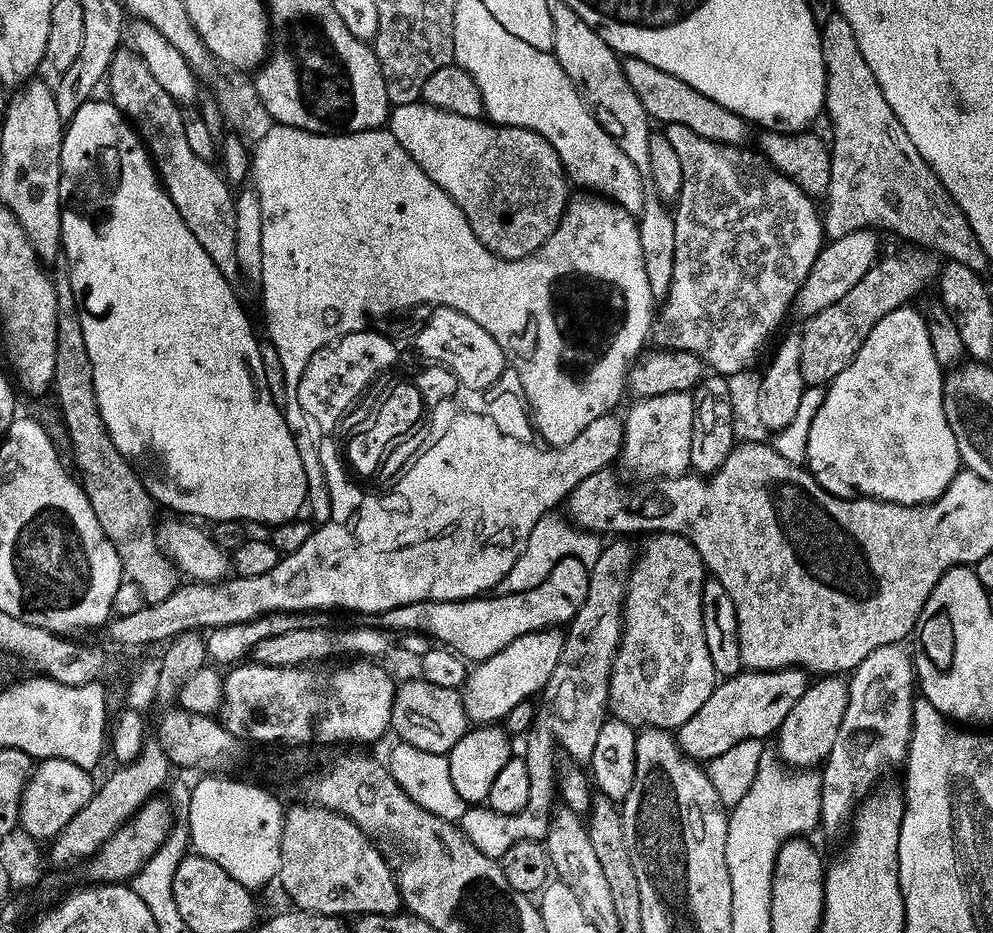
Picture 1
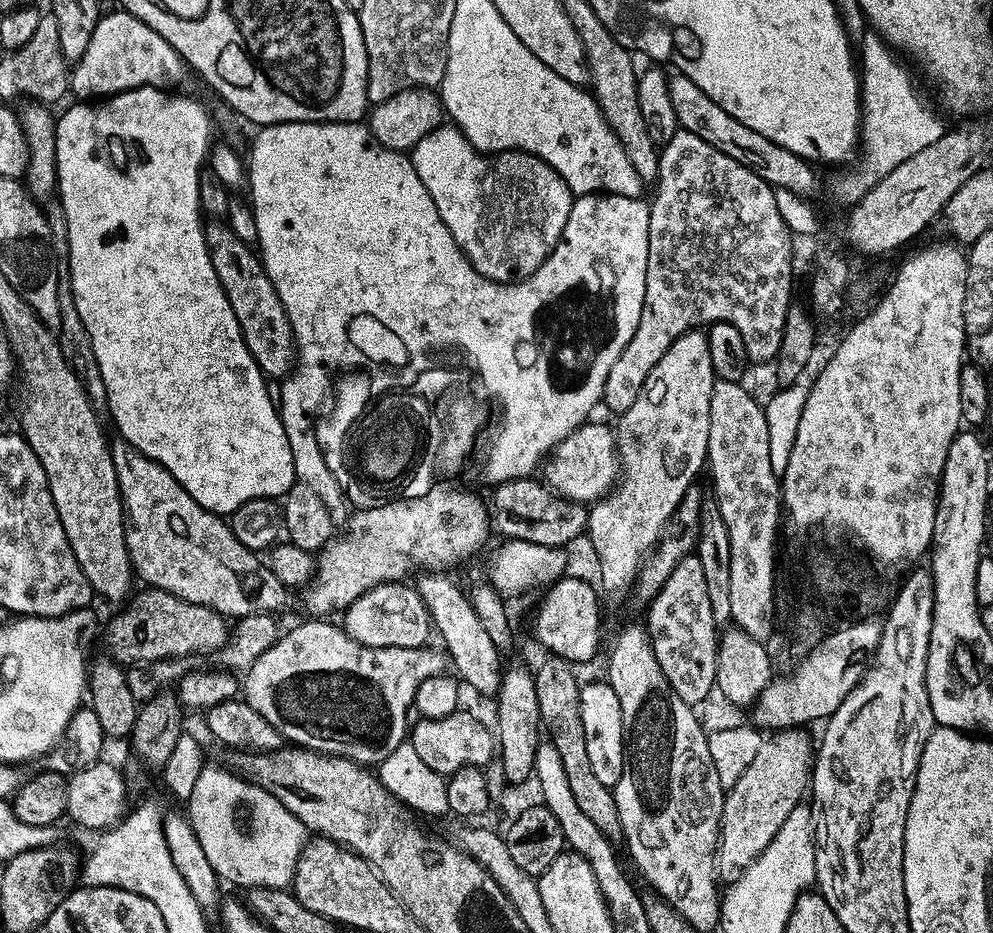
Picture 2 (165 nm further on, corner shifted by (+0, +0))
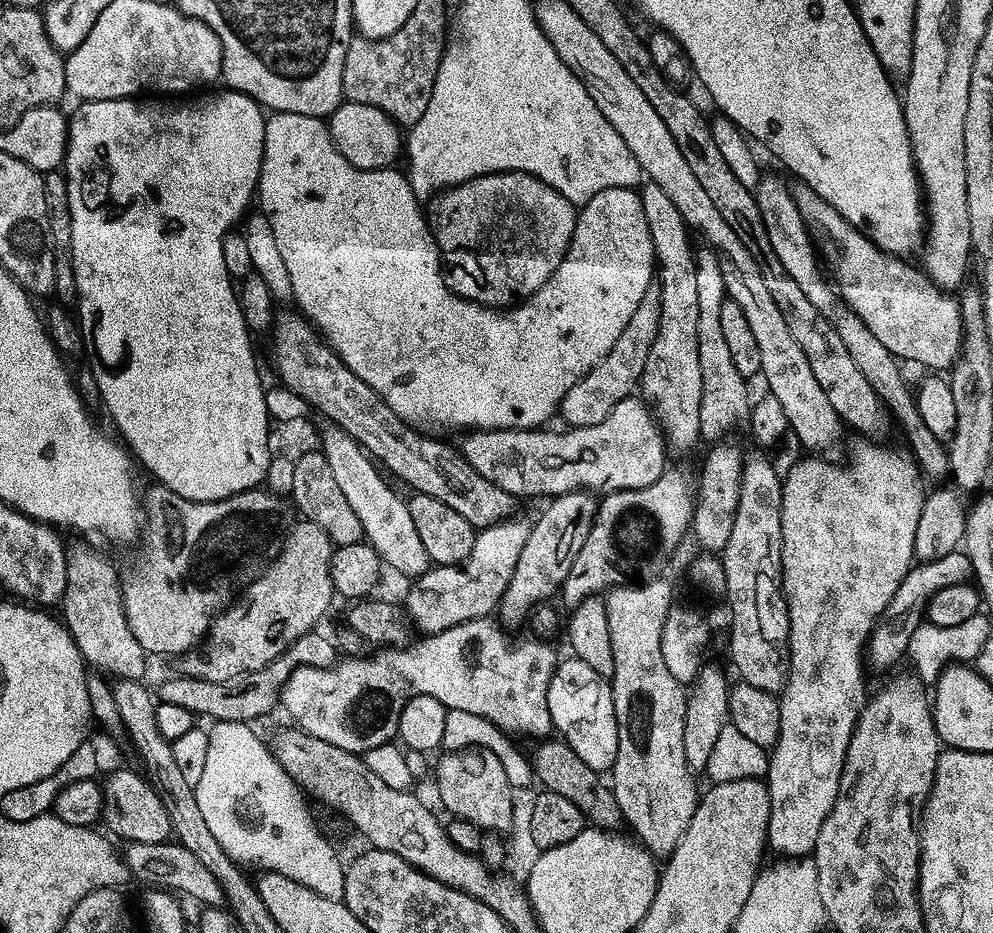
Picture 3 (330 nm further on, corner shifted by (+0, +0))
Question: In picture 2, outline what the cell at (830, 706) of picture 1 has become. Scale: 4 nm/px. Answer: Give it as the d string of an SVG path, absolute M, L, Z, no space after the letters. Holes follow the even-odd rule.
M786 728L775 733L773 740L765 738L758 746L758 754L742 778L727 789L724 797L724 818L720 826L719 843L722 852L739 866L753 864L770 846L774 834L790 818L790 810L805 799L810 788L814 763L814 744L808 741L807 731Z

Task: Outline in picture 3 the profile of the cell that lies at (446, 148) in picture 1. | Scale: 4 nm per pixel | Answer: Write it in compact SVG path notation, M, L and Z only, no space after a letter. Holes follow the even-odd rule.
M495 172L489 176L476 176L464 184L457 184L454 188L441 191L439 194L431 197L429 204L432 205L429 208L427 205L426 219L428 227L432 230L432 236L436 240L436 247L443 253L442 271L446 286L455 296L460 296L463 300L475 300L476 303L490 308L504 310L533 296L552 277L554 270L558 270L558 266L564 261L564 255L568 252L568 244L576 232L576 217L578 212L574 205L566 198L562 198L562 194L558 194L558 190L546 186L546 182L542 182L539 178L532 176L528 172Z

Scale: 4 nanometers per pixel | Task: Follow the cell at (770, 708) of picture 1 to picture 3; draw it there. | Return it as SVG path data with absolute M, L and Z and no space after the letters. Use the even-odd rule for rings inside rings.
M957 550L940 556L936 560L928 560L917 563L908 569L904 575L904 581L894 590L894 598L886 606L884 615L876 622L876 627L872 629L872 635L868 637L866 645L866 664L869 669L876 672L884 672L887 668L892 668L901 659L905 659L910 638L914 634L916 627L925 619L926 609L929 607L934 594L946 586L958 586L967 584L973 579L972 563L967 554L962 550Z

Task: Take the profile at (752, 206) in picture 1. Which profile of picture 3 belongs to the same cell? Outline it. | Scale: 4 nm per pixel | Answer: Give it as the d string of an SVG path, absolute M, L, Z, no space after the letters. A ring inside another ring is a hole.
M651 286L646 290L638 310L626 322L626 330L618 334L618 342L610 346L610 354L590 370L575 386L562 398L558 409L559 419L565 420L568 428L582 426L598 426L602 418L606 418L627 396L633 395L640 387L640 379L646 366L646 358L650 354L650 346L656 337L658 322L660 321L660 290Z

